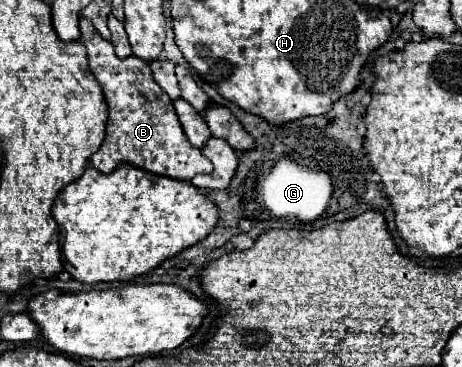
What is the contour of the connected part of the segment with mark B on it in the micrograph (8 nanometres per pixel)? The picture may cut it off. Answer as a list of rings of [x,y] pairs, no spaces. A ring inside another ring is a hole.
[[[81,18],[81,42],[87,48],[89,68],[101,84],[105,102],[109,106],[107,136],[99,152],[93,154],[91,164],[103,174],[113,172],[119,164],[131,164],[145,172],[175,180],[191,180],[195,174],[209,174],[213,164],[199,148],[189,144],[173,110],[173,102],[153,80],[149,64],[137,56],[129,56],[125,60],[117,58],[113,44],[103,40],[91,20],[85,18]]]

